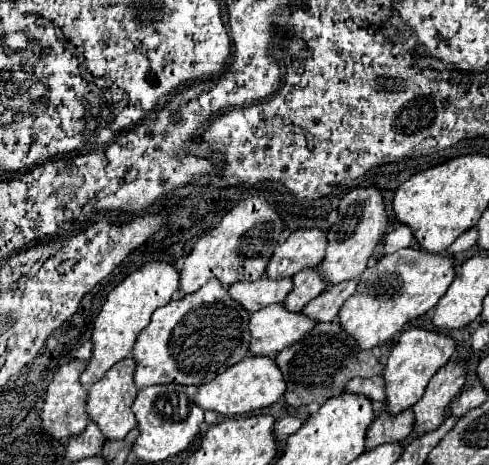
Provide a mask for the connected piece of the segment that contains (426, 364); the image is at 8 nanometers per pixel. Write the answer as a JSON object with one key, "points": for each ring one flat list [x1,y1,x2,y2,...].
{"points":[[423,327,405,329,401,333,397,345,393,347,393,351,387,359,385,371,383,371,383,377,387,381,387,411,395,415,395,413,415,405,423,397,423,393,429,385,429,379,437,373,437,369,441,365,445,365,451,359,453,351,455,351,455,341,449,335,427,331]]}

